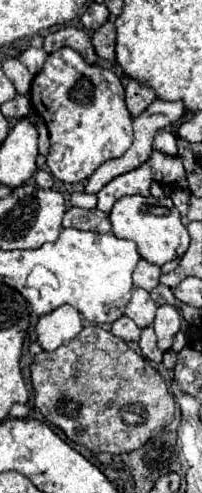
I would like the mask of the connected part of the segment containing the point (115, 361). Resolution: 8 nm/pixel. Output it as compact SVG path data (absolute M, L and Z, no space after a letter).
M85 326L71 344L53 352L41 352L31 362L31 384L35 406L43 418L61 428L65 436L77 444L85 444L91 452L127 454L141 448L147 440L159 436L175 416L175 400L163 376L149 366L145 358L135 354L121 338L99 326Z

